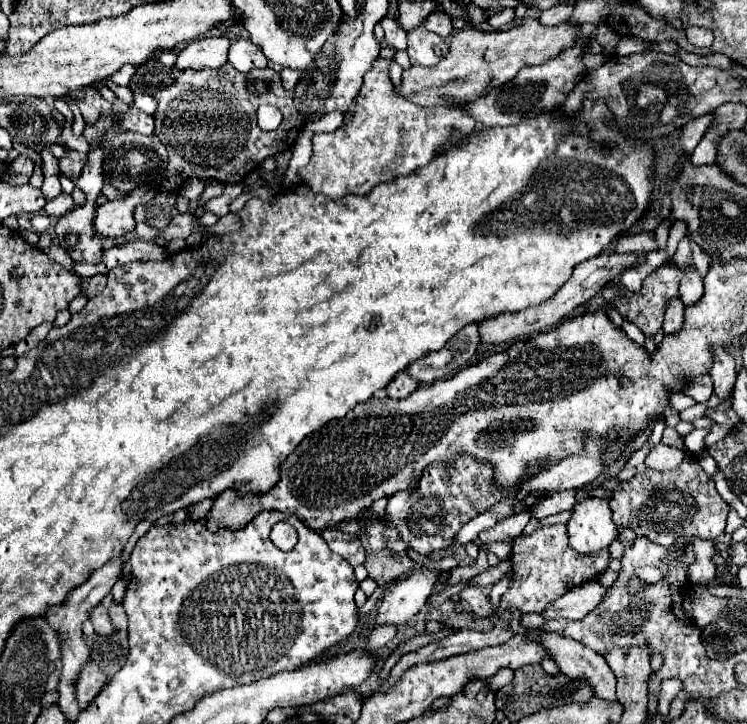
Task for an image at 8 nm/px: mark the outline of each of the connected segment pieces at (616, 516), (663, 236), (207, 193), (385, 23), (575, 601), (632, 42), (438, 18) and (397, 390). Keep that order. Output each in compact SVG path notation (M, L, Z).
M687 456L677 470L657 472L645 470L627 482L621 482L609 500L613 524L631 528L637 536L647 536L651 542L667 550L691 546L697 538L715 540L727 524L729 506L719 496L713 478L699 466L695 456Z
M667 216L661 224L659 224L659 228L655 230L655 238L657 238L657 242L659 242L659 248L661 250L665 250L665 246L667 246L667 236L669 236L669 228L671 228L671 224L673 224L673 216Z
M207 182L205 190L203 190L201 198L199 198L199 206L203 206L209 198L215 198L215 196L221 196L221 194L223 194L223 184L219 184L219 182Z
M387 14L381 20L381 26L385 30L385 40L393 50L405 50L407 48L407 34L401 28L401 24L395 20L393 14Z
M587 582L581 588L569 590L559 600L551 602L543 612L545 618L565 618L565 620L583 620L591 610L595 610L607 594L607 588L599 582Z
M621 38L617 44L617 56L627 56L631 53L639 53L643 50L643 40L635 38Z
M435 10L431 12L427 18L425 18L425 24L423 24L429 32L435 32L443 38L447 38L451 32L453 32L453 26L451 26L451 16L443 10Z
M399 372L391 382L391 386L387 386L387 392L389 392L389 398L407 398L417 390L417 386L419 386L419 380L415 380L407 372Z

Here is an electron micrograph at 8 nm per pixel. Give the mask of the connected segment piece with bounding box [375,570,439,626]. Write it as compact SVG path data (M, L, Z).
M415 570L405 580L391 586L375 614L375 626L407 624L423 606L439 578L437 570Z

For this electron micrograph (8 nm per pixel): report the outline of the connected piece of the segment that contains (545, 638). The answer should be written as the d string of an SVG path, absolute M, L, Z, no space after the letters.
M543 632L539 634L539 640L563 674L567 674L569 678L587 678L595 688L597 698L617 700L615 674L611 674L611 668L607 666L607 662L603 662L601 654L557 632Z

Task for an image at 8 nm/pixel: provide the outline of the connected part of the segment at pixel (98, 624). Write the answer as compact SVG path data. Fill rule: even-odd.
M95 606L95 610L91 610L91 616L89 616L89 620L93 622L93 626L95 626L95 632L99 634L99 636L109 636L109 634L113 634L113 624L111 624L111 620L109 620L109 614L107 614L107 608L105 606Z

